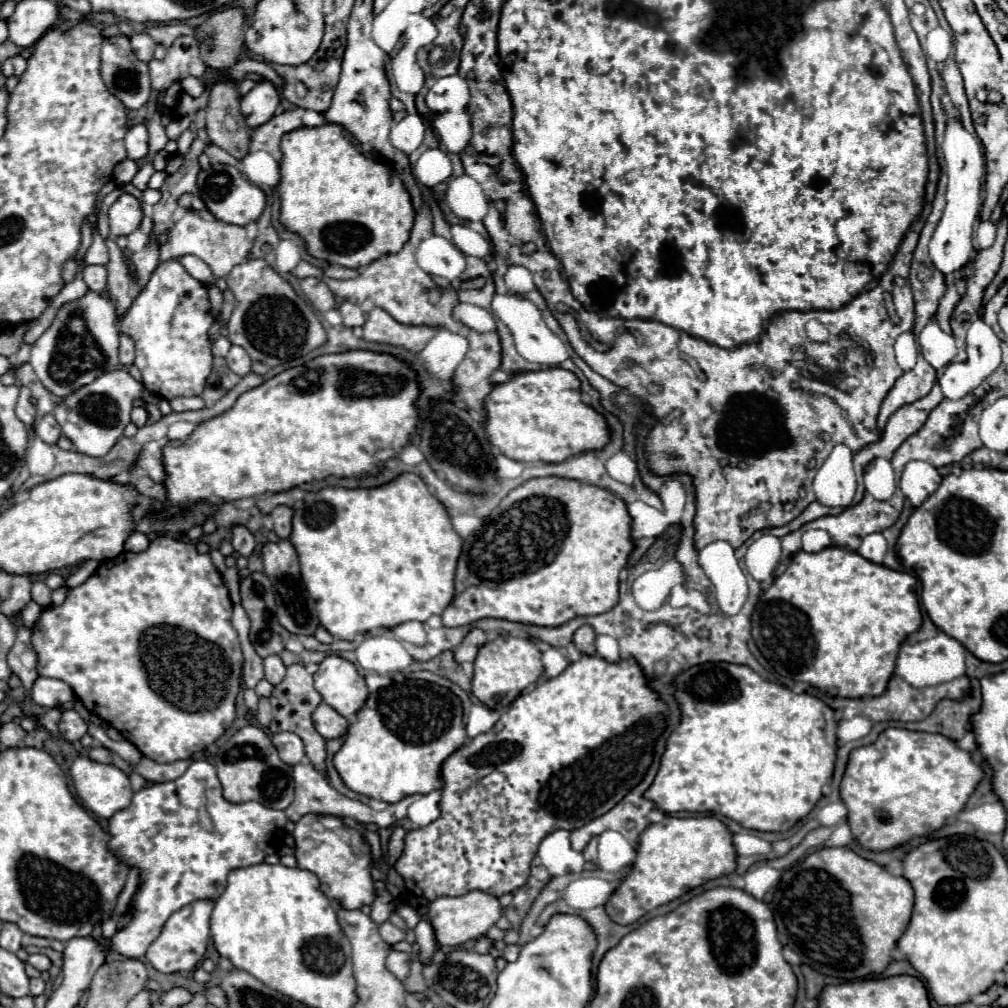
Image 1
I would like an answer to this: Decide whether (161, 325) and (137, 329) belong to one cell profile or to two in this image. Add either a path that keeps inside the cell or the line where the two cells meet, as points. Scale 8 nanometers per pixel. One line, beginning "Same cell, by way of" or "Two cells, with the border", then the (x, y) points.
Same cell, by way of (149, 330)

